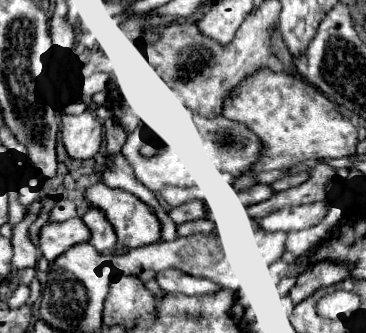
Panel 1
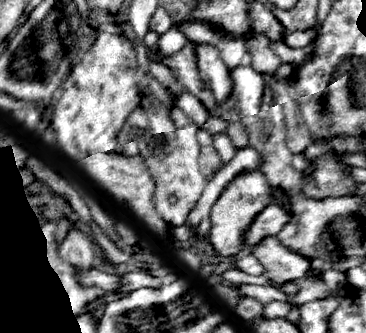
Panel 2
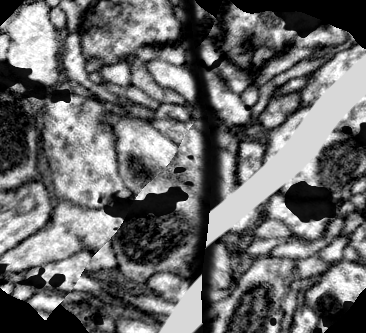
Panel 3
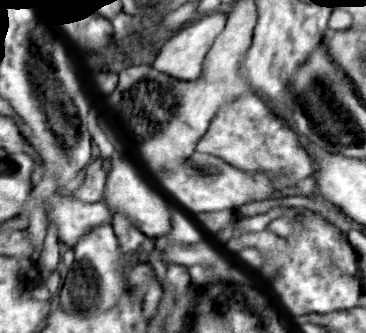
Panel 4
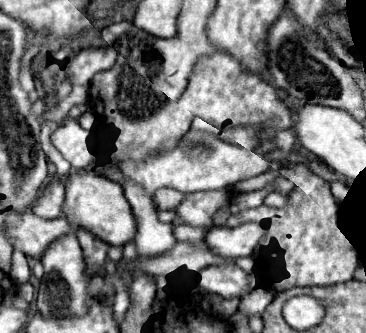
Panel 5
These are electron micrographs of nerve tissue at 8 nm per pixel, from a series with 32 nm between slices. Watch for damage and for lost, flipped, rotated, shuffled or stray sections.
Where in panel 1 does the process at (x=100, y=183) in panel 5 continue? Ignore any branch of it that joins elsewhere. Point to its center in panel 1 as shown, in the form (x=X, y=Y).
(x=135, y=225)

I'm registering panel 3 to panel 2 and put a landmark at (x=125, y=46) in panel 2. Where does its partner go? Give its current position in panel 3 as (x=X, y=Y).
(x=75, y=96)

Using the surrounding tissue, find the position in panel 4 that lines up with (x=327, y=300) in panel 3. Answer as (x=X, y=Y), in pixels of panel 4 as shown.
(x=13, y=171)

